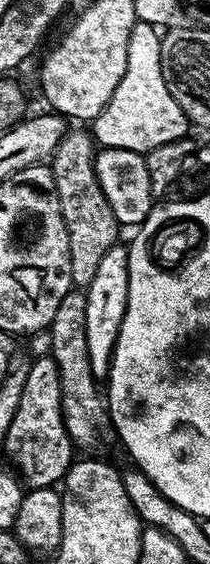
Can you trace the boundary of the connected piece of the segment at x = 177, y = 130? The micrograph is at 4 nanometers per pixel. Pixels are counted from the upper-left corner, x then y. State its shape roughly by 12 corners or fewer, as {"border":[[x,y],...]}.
{"border":[[136,22],[125,77],[93,121],[100,148],[188,138],[161,73],[160,32]]}

